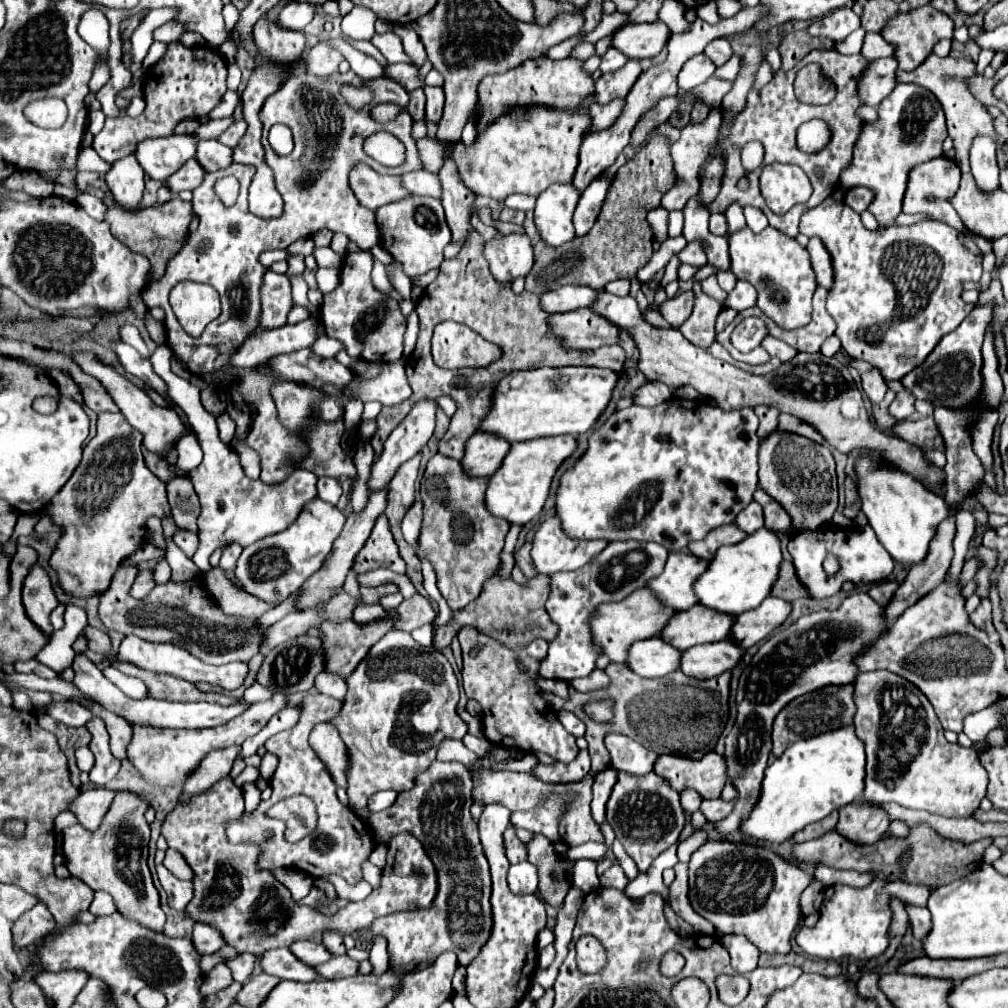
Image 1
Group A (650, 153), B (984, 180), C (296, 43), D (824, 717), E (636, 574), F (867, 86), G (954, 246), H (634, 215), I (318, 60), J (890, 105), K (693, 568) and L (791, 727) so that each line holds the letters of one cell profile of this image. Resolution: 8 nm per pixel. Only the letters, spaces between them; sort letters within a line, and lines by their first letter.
A H
B
C
D L
E
F
G
I
J
K

